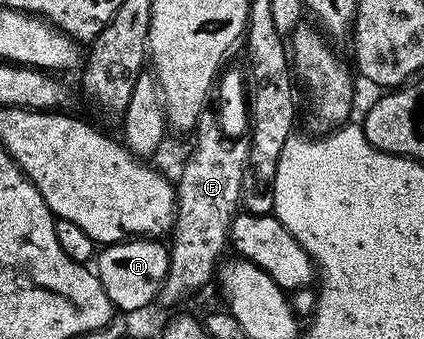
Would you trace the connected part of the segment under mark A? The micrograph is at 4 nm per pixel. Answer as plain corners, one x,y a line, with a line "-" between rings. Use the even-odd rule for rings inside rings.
133,237
109,243
101,251
104,252
95,256
94,270
117,312
140,311
157,298
168,271
169,248
163,242
152,237

